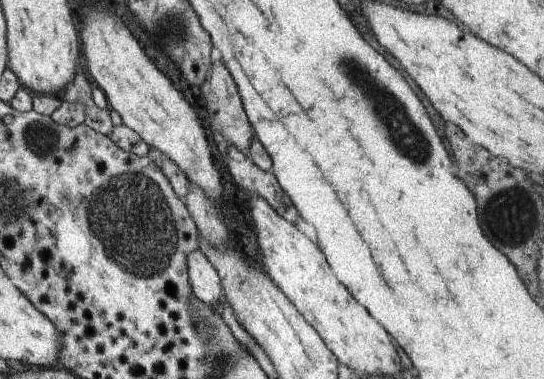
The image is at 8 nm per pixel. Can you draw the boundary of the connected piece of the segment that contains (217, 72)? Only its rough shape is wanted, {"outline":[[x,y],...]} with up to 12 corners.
{"outline":[[212,64],[205,99],[213,131],[242,153],[255,137],[237,86]]}

